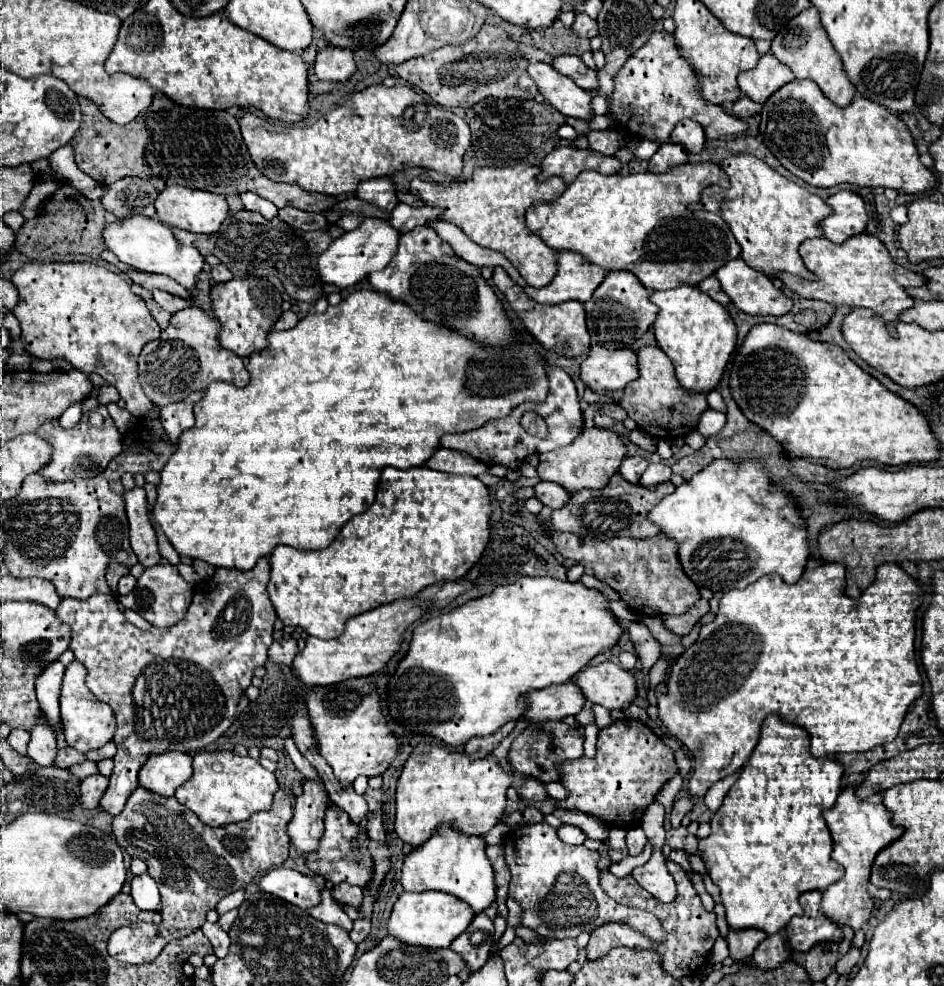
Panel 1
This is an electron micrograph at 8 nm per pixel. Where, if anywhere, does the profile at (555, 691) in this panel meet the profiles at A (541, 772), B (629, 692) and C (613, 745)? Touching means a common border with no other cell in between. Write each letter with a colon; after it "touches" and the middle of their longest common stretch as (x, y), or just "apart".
A: touches (546, 720)
B: touches (580, 689)
C: apart

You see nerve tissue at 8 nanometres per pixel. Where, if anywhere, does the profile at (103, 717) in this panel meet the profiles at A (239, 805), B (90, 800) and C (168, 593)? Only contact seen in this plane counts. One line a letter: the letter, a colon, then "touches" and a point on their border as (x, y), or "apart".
A: apart
B: apart
C: apart

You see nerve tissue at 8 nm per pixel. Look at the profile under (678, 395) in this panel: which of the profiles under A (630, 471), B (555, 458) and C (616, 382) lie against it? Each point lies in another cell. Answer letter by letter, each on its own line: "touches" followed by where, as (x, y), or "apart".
A: apart
B: apart
C: touches (637, 369)

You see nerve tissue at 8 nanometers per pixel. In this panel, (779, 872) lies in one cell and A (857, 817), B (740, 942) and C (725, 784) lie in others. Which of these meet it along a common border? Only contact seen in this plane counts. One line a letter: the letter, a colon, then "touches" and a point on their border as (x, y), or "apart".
A: touches (832, 843)
B: touches (750, 928)
C: touches (727, 792)

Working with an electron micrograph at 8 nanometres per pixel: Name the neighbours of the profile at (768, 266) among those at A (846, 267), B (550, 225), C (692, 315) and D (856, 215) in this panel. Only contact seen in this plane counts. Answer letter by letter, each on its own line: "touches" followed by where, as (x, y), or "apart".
A: touches (802, 262)
B: touches (717, 185)
C: apart
D: touches (825, 217)

